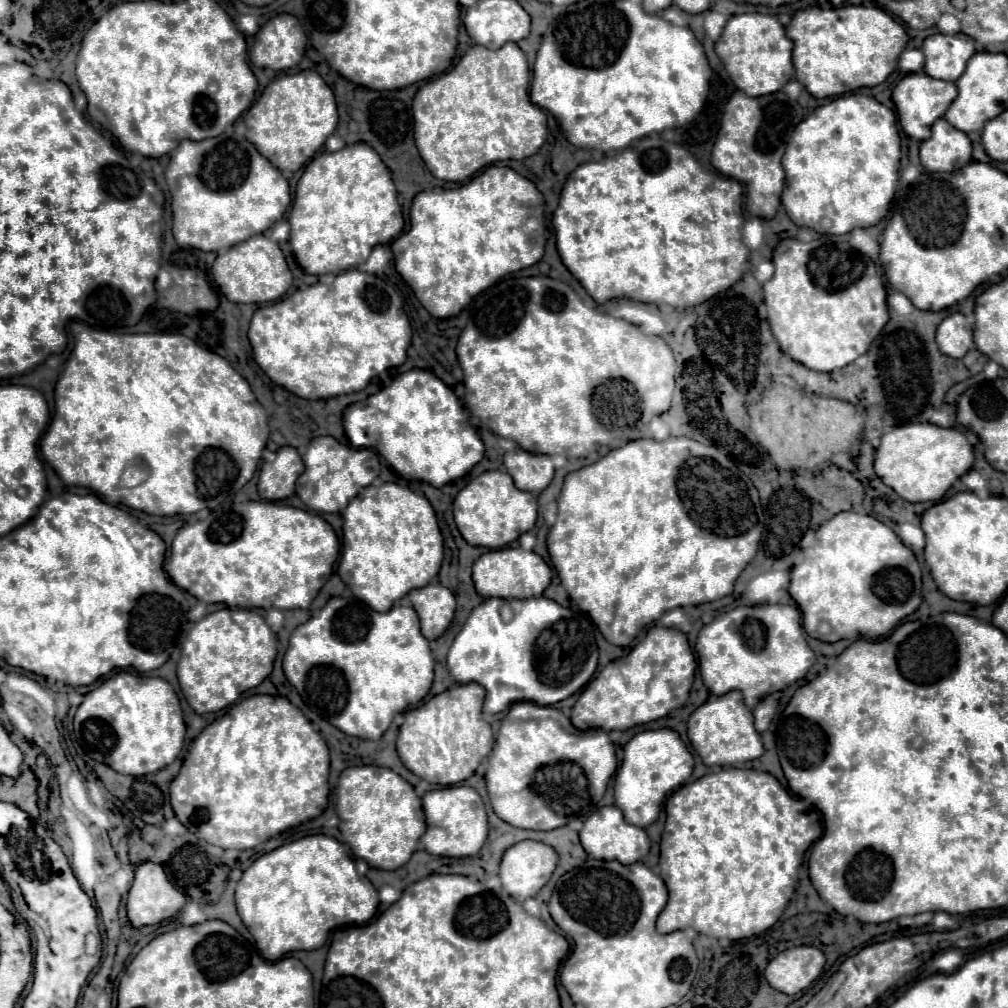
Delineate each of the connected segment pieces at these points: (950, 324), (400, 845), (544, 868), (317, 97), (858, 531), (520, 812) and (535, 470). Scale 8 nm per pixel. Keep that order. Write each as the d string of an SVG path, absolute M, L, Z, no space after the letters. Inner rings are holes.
M954 312L938 324L936 342L942 354L952 356L952 358L964 358L966 352L974 348L972 326L960 312Z
M382 766L346 768L346 770L342 770L342 774L338 778L336 798L338 798L336 812L340 818L340 834L352 857L362 858L372 868L380 868L380 870L396 870L410 860L420 836L426 832L426 822L424 822L422 802L420 802L418 794L400 774L396 774L390 768L382 768Z
M534 840L518 842L502 856L498 872L502 888L516 902L524 902L526 898L536 896L538 890L550 880L556 862L558 856L554 848Z
M302 70L298 74L282 74L272 80L252 108L244 114L246 138L258 146L258 152L270 160L278 170L296 172L302 168L336 130L338 110L334 92L320 78L316 70Z
M840 512L822 524L816 530L814 546L804 550L802 562L792 566L790 576L790 596L802 612L802 626L808 636L822 642L838 642L842 638L876 640L888 636L922 602L920 566L914 552L900 542L892 528L872 516L856 512Z
M516 702L502 718L502 726L496 736L496 746L488 758L488 770L484 778L490 804L500 820L516 828L554 830L568 824L570 818L586 818L602 800L608 780L612 778L616 768L618 760L608 732L600 728L580 732L556 708L538 706L532 702Z
M522 448L506 452L504 466L508 474L514 478L514 484L526 492L542 492L554 476L554 464L550 456L530 454Z

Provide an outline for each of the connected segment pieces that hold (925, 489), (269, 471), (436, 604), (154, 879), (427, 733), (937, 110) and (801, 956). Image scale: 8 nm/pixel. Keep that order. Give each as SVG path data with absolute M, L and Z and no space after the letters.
M914 422L892 428L882 436L874 456L876 476L908 502L940 500L946 490L972 468L972 464L972 446L962 432L954 428L940 428L928 422Z
M284 446L276 452L274 462L264 462L258 478L258 492L264 500L284 500L294 494L294 484L304 470L296 448Z
M438 582L410 590L408 600L418 614L422 634L428 640L436 640L454 618L456 598L448 588Z
M144 862L136 868L134 884L128 892L128 920L134 928L152 926L178 914L186 904L182 892L178 892L160 864Z
M470 682L430 698L420 708L408 710L396 740L396 750L404 766L430 784L452 786L468 780L494 744L490 724L482 718L482 704L484 688Z
M914 72L904 76L896 88L892 90L892 100L898 112L898 120L902 130L916 140L926 140L930 138L930 128L932 124L944 116L944 112L948 110L948 106L954 102L956 98L956 86L954 82L946 82L946 80L936 80L930 78L926 72Z
M794 946L772 958L764 970L768 984L784 994L808 988L824 968L824 954L812 946Z

